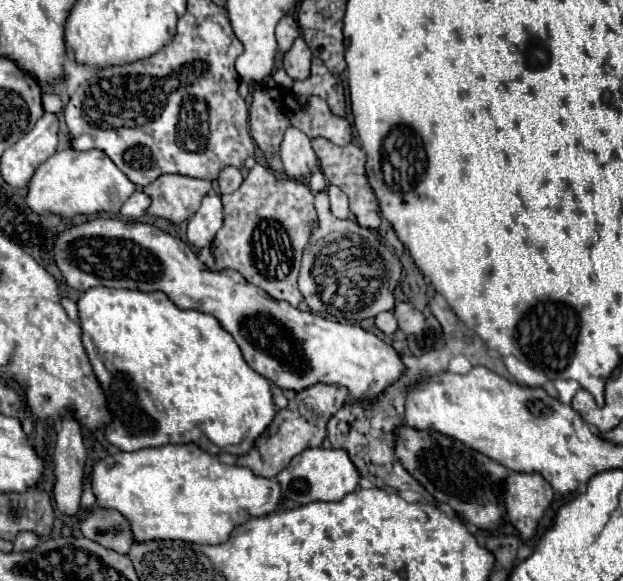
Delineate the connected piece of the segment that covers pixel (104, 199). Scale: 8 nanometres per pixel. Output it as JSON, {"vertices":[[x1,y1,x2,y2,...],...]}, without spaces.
{"vertices":[[66,147,46,159,34,173,28,185,26,203,34,213,56,213,60,217,92,215,92,213,118,213,122,203,136,191,136,185,100,151,76,151]]}

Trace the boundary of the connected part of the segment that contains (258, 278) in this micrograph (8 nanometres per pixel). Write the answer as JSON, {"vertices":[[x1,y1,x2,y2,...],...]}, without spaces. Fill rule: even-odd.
{"vertices":[[256,163,244,183,230,195,222,195,224,205,224,225,216,233,212,241,212,253,216,257,216,269,234,269,238,271,248,283,264,289,270,297,288,301,292,307,298,307,302,301,302,293,298,291,298,271,302,251,308,243,310,231,316,225,316,209,314,209,314,195,312,191,294,179,276,177,266,165]]}

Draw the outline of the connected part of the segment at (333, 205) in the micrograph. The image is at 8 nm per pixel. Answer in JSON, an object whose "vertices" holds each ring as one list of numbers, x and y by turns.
{"vertices":[[330,185,330,187,328,187,328,197,330,197,330,211,332,211,338,219,348,219,348,215,350,215,348,197,346,197,336,185]]}

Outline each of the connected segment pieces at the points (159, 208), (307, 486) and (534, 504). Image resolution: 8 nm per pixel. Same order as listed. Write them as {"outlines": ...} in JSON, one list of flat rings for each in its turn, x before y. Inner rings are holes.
{"outlines":[[[160,175,156,181,142,187,142,191,152,199,146,213,180,225,196,213,202,197,210,189,212,183,204,179,192,179,184,175]],[[314,447,308,451,302,451,296,455,290,465,284,469,284,473,278,475,278,481,282,485,282,497,286,501,292,501,294,505,306,505,312,501,340,501,348,493,358,489,360,473,356,465,352,465,348,453,344,449,324,449]],[[510,473,506,479,508,519,520,531,522,539,534,537,552,499,554,491,540,473]]]}

